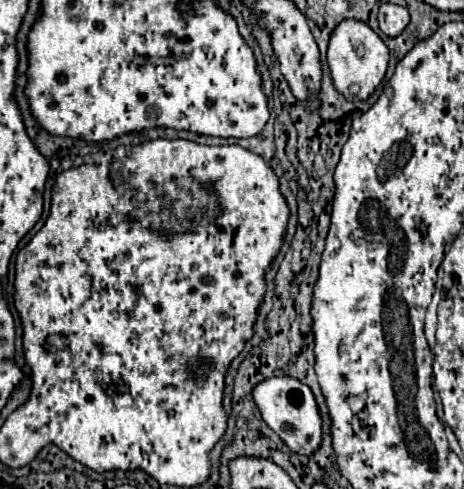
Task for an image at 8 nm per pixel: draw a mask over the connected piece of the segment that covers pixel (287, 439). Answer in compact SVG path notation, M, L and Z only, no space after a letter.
M293 376L265 378L253 388L253 400L267 426L297 454L313 454L321 446L321 416L309 386Z

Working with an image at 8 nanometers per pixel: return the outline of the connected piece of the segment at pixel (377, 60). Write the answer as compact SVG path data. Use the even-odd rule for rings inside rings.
M347 18L335 26L329 38L327 48L327 64L333 76L335 88L347 98L347 100L365 100L385 78L389 62L389 50L385 42L361 20Z

